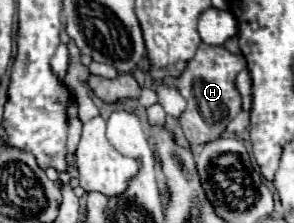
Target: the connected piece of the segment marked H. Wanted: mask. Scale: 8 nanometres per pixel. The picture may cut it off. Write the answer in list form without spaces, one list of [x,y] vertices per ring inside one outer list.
[[[200,43],[196,55],[186,63],[180,75],[164,77],[162,83],[166,87],[174,87],[186,99],[186,111],[180,115],[180,125],[190,141],[190,145],[204,145],[218,139],[228,121],[232,121],[242,109],[242,97],[236,89],[236,75],[246,67],[246,59],[242,55],[234,55],[226,51],[222,45],[206,45]]]

